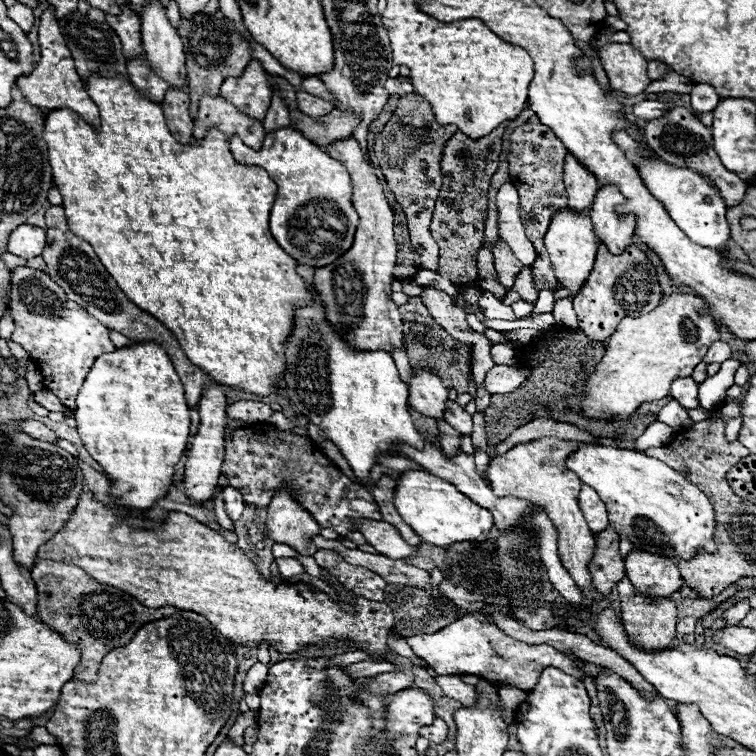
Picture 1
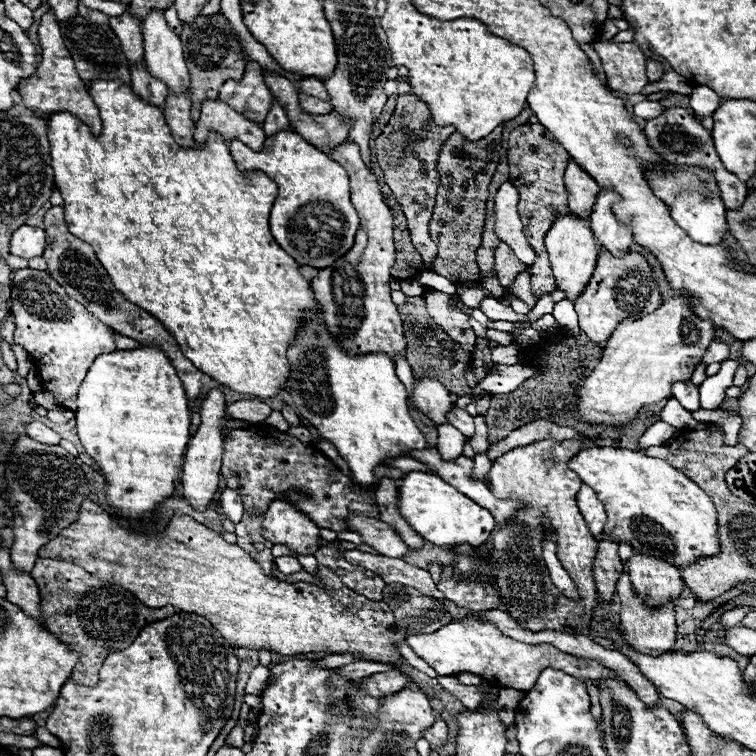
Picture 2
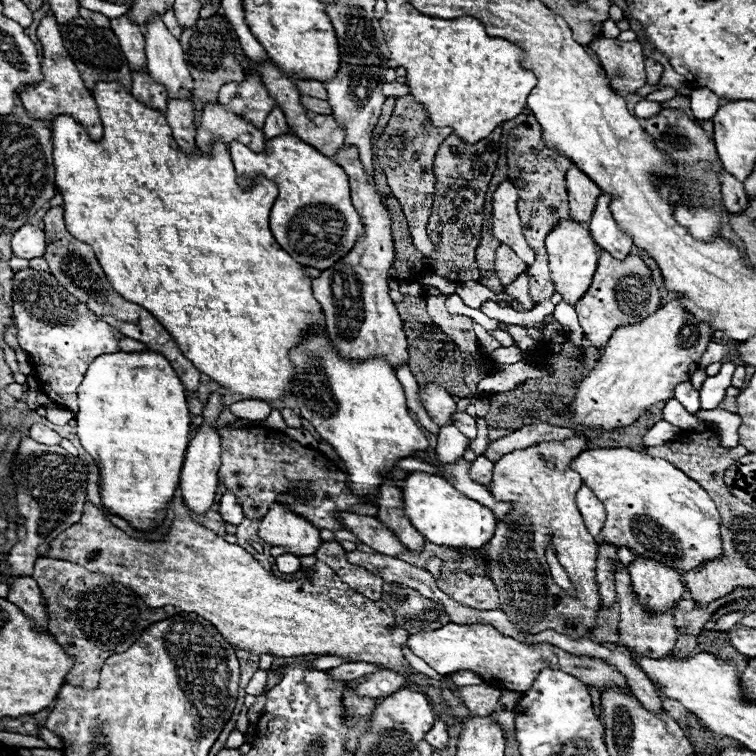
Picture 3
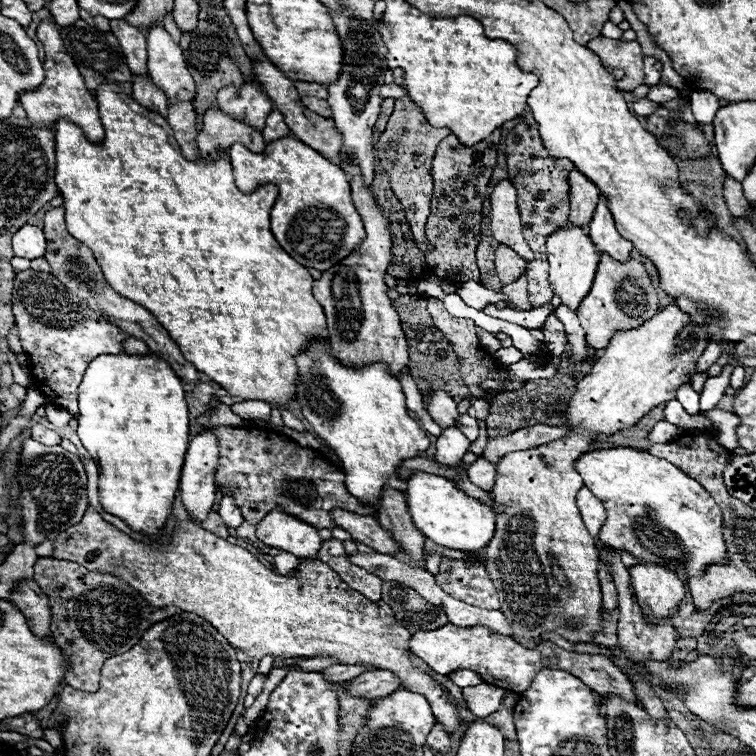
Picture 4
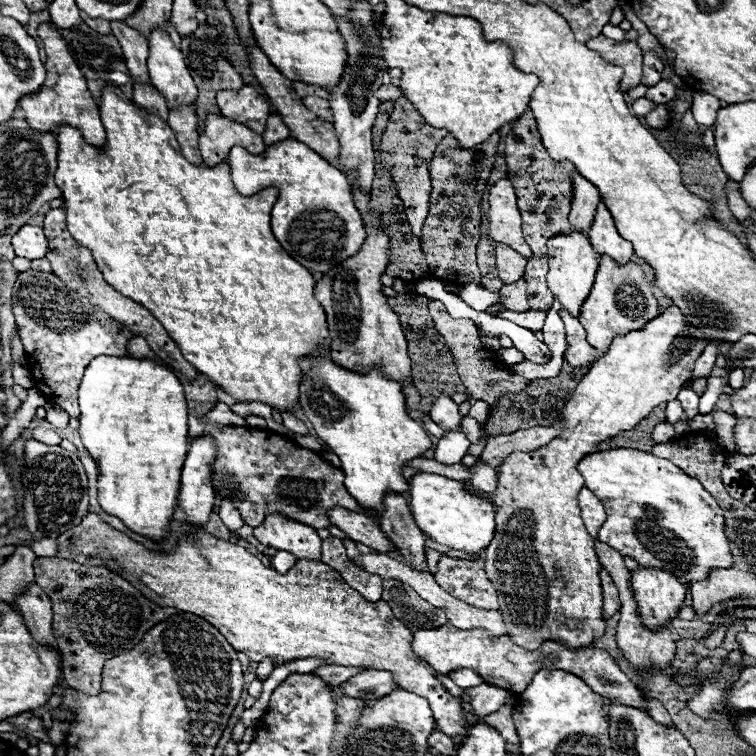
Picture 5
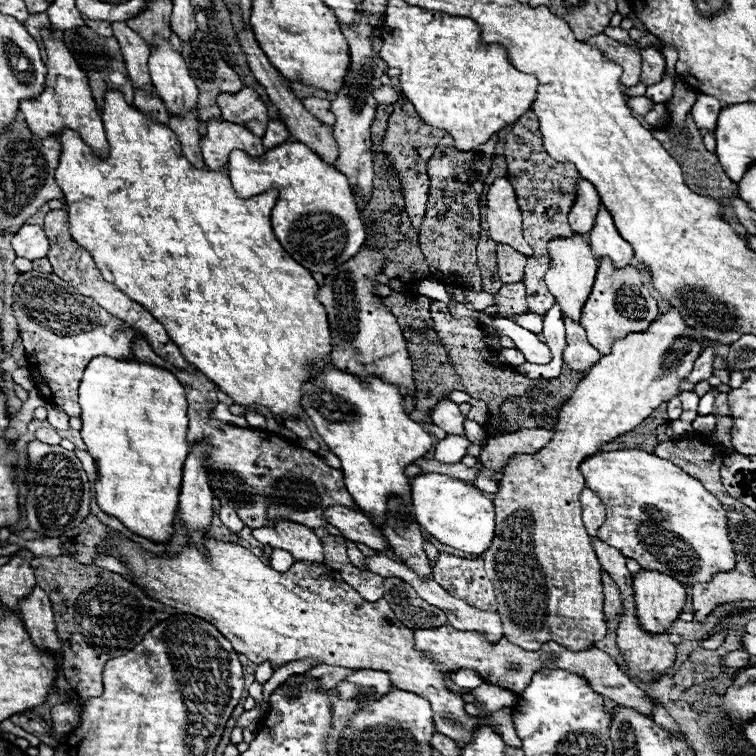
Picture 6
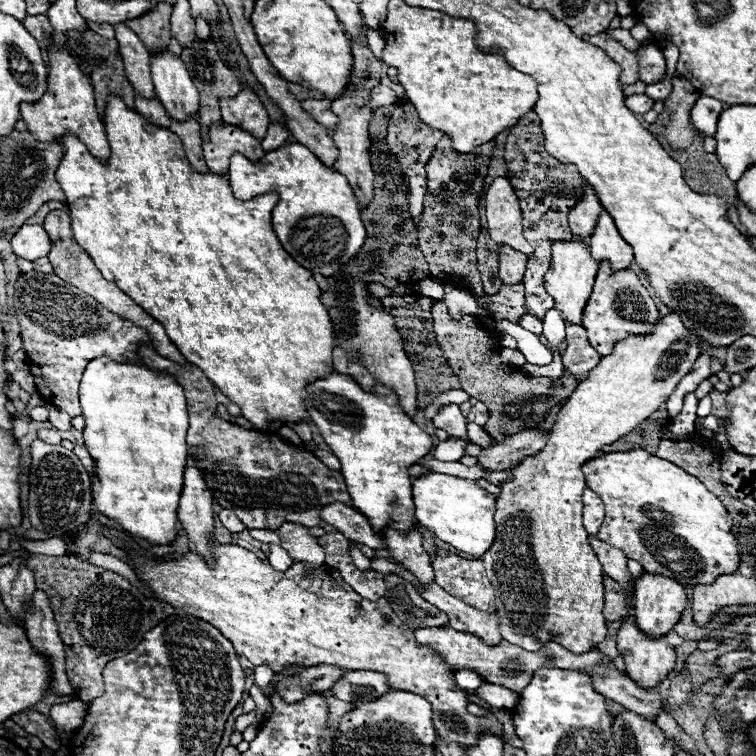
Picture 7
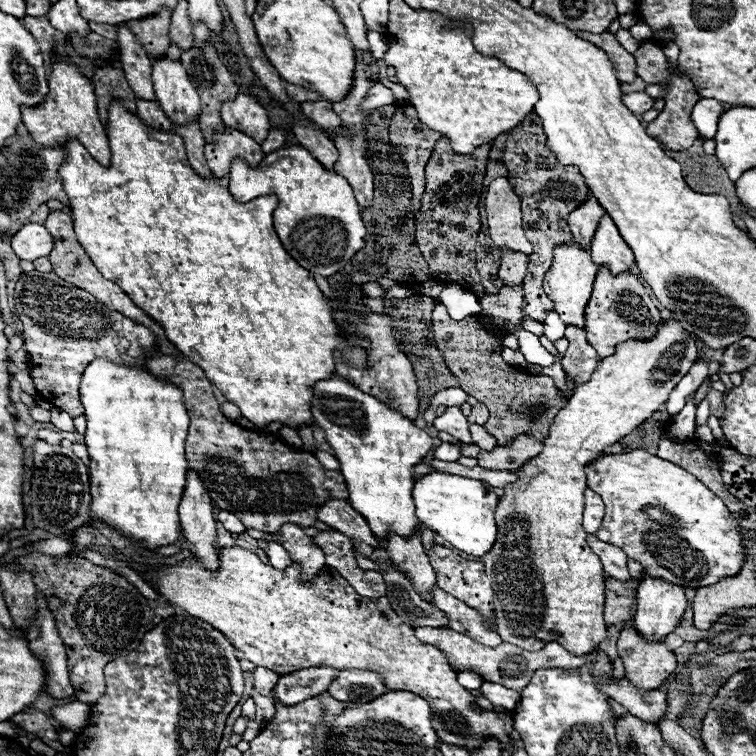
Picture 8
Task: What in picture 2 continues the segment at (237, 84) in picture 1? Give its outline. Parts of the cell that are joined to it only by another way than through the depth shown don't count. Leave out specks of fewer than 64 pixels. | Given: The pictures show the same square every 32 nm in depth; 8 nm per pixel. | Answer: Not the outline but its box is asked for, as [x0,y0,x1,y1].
[220,62,274,124]

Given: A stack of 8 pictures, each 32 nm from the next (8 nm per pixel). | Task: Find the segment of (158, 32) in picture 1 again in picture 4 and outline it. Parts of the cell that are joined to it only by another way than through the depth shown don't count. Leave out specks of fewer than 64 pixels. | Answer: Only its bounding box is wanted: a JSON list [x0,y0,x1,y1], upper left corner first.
[148,24,196,104]

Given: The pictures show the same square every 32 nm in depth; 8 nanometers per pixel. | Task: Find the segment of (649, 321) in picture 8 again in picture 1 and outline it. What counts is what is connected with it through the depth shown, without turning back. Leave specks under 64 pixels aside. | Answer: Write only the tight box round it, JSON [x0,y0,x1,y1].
[572,244,662,342]

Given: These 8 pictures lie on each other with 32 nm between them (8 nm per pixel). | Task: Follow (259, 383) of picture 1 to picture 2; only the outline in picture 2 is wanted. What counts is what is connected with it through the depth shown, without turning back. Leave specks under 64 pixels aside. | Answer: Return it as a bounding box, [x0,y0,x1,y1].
[48,80,320,398]

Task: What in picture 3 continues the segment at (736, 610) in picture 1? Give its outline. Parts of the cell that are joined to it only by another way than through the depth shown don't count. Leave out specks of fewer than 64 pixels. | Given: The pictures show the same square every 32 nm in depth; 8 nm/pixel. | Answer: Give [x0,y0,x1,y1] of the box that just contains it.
[716,612,744,632]

